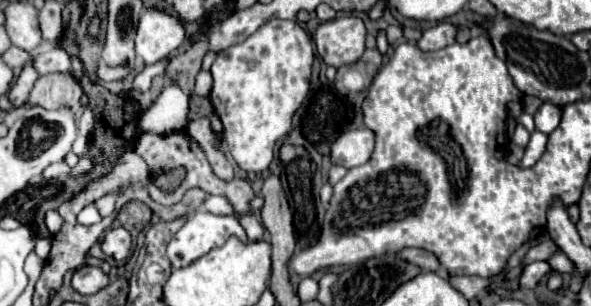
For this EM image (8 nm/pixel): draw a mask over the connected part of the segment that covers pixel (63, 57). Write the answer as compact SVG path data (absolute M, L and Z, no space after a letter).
M52 47L44 53L36 53L32 59L34 69L38 71L38 75L48 75L48 73L56 73L56 71L70 71L70 55L62 49L62 47Z

